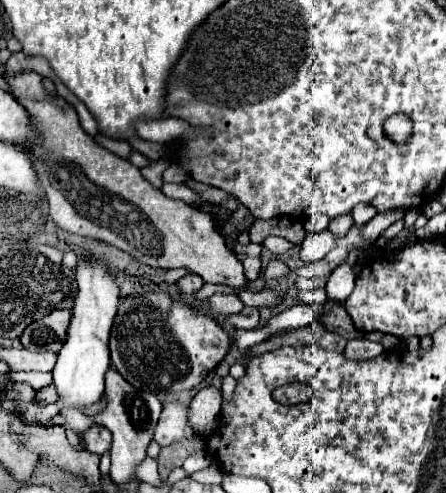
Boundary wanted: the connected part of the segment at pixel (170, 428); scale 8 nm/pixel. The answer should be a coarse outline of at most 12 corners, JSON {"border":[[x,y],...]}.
{"border":[[165,403],[153,439],[161,447],[197,433],[189,405]]}

